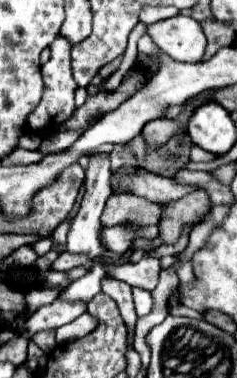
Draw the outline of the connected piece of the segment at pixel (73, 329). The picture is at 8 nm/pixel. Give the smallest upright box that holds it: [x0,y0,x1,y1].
[56,313,94,343]

